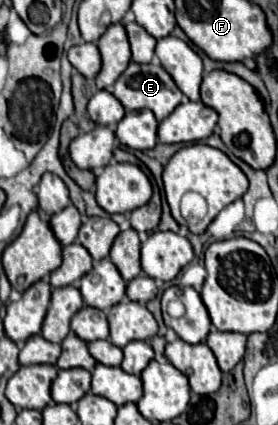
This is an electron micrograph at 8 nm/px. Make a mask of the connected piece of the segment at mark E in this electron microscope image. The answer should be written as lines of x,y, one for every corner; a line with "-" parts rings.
154,60
150,64
136,64
136,62
132,62
122,72
122,76
116,80
116,84
114,84
114,96
122,102
122,106
128,112
150,108
158,120
164,120
182,102
180,88
174,84
172,76
162,68
162,64
158,60

